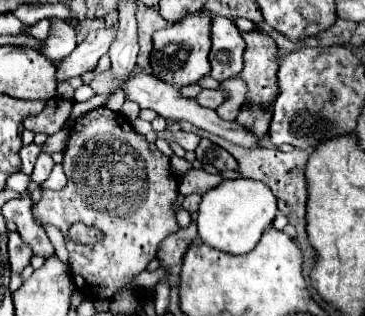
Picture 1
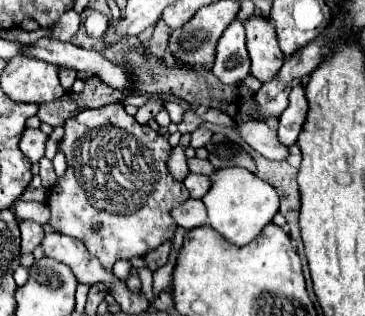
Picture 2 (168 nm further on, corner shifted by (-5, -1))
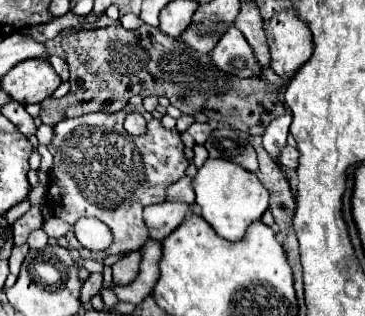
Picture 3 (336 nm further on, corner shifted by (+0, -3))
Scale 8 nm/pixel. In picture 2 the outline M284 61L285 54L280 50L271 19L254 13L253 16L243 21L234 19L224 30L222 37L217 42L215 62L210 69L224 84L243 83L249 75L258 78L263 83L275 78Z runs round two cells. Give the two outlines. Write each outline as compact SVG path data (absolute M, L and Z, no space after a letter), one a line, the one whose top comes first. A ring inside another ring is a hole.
M259 13L243 20L245 42L251 61L250 75L261 83L271 81L285 61L277 34L269 17Z
M234 19L228 28L224 30L222 37L219 38L216 51L215 62L210 67L212 72L220 79L221 82L228 85L243 83L244 79L250 75L251 61L245 42L245 29L243 21Z

